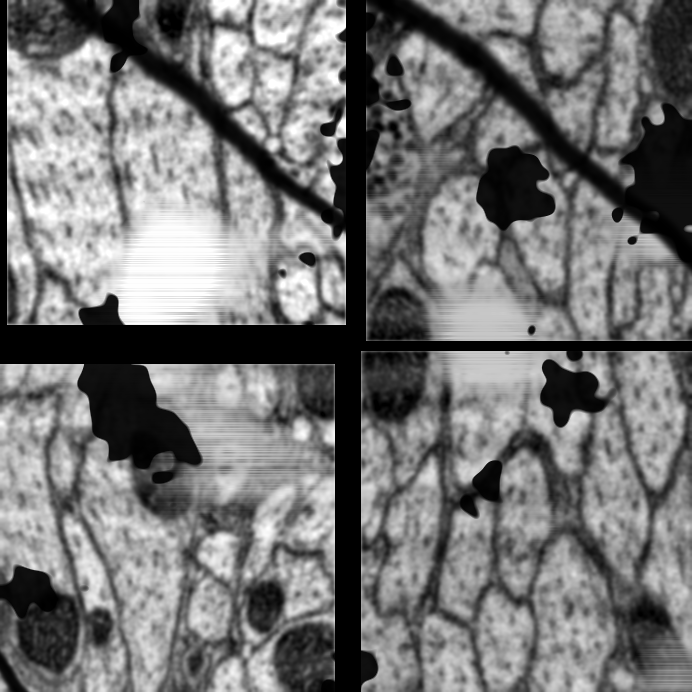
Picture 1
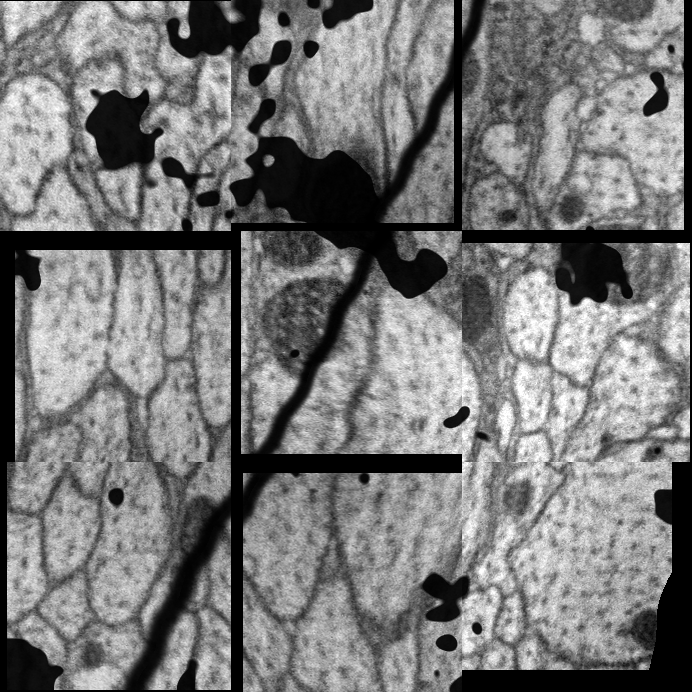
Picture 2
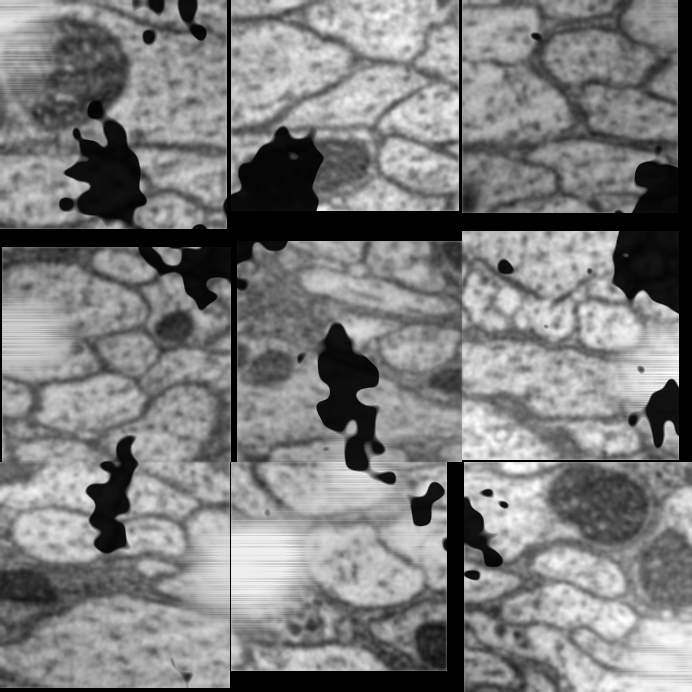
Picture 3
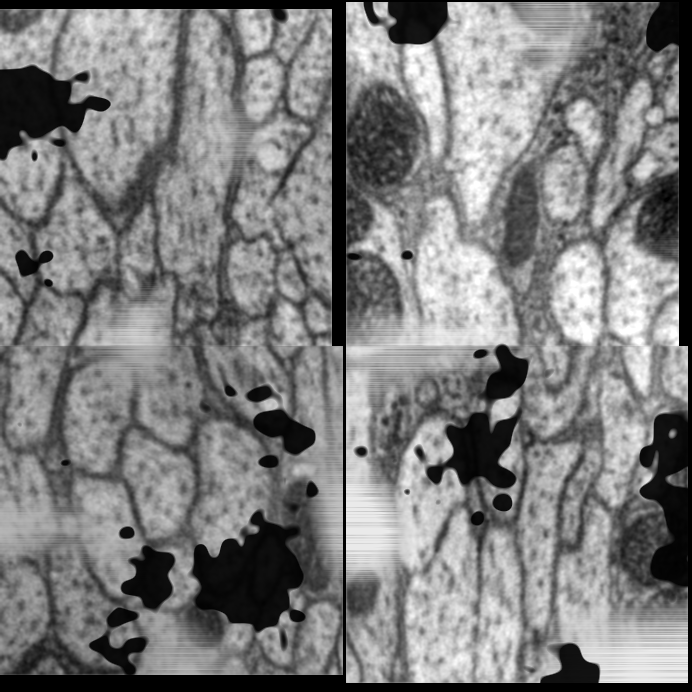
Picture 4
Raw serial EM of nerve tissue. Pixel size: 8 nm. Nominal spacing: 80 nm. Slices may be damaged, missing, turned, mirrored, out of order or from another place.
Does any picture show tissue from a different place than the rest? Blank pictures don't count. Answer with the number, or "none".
none

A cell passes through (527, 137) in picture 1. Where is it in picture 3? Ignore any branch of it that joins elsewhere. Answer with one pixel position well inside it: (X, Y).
(236, 484)

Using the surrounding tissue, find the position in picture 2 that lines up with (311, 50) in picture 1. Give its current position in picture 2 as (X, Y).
(601, 384)

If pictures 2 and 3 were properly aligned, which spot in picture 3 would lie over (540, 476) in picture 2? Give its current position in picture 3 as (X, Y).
(474, 289)

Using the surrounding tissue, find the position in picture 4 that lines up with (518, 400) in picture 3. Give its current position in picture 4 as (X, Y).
(175, 181)

